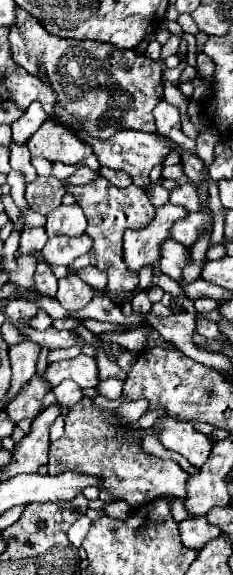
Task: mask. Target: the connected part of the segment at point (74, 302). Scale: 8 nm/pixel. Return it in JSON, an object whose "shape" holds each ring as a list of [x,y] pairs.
{"shape":[[[68,274],[66,278],[58,280],[56,298],[64,308],[78,310],[92,300],[92,292],[84,280],[80,280],[76,274]]]}

